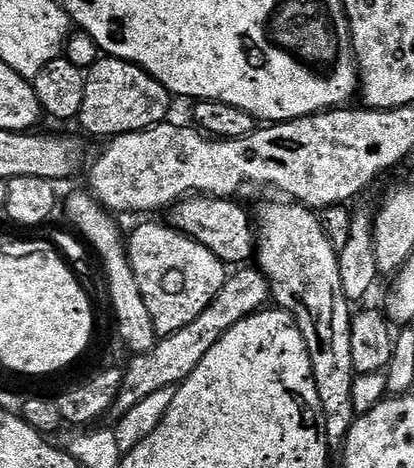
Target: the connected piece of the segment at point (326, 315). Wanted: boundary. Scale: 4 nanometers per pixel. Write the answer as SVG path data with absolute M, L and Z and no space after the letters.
M273 201L270 205L261 205L255 209L255 228L257 231L257 248L255 250L256 268L269 281L271 297L280 308L287 310L297 321L299 331L307 343L311 355L315 387L319 391L319 403L323 403L323 415L327 427L327 439L330 450L337 451L344 446L353 422L359 414L355 411L352 399L353 364L351 363L351 302L345 298L343 279L339 271L339 249L331 238L325 234L316 212L307 205L285 203L280 205Z

